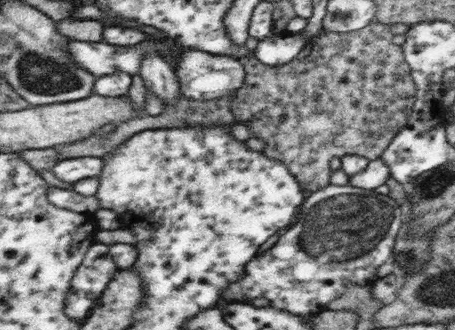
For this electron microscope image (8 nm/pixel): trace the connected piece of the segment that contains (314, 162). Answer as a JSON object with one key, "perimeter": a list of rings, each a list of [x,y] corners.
{"perimeter":[[[377,23],[376,25],[366,26],[357,32],[346,34],[336,34],[334,31],[323,30],[318,37],[305,45],[304,53],[281,66],[267,66],[254,56],[244,58],[241,62],[245,64],[245,83],[235,93],[235,97],[230,102],[230,109],[236,122],[246,125],[254,133],[254,138],[264,141],[263,151],[265,155],[269,156],[270,159],[282,160],[282,163],[288,166],[294,175],[298,176],[301,186],[306,188],[308,195],[330,186],[330,179],[334,179],[330,169],[330,159],[333,157],[341,158],[346,155],[363,155],[370,161],[380,158],[384,151],[388,149],[389,143],[397,138],[398,131],[402,127],[406,127],[406,123],[414,115],[414,106],[417,103],[418,94],[417,80],[414,79],[413,67],[410,67],[410,62],[406,59],[405,48],[402,47],[402,43],[394,43],[394,31],[390,30],[390,25]]]}

